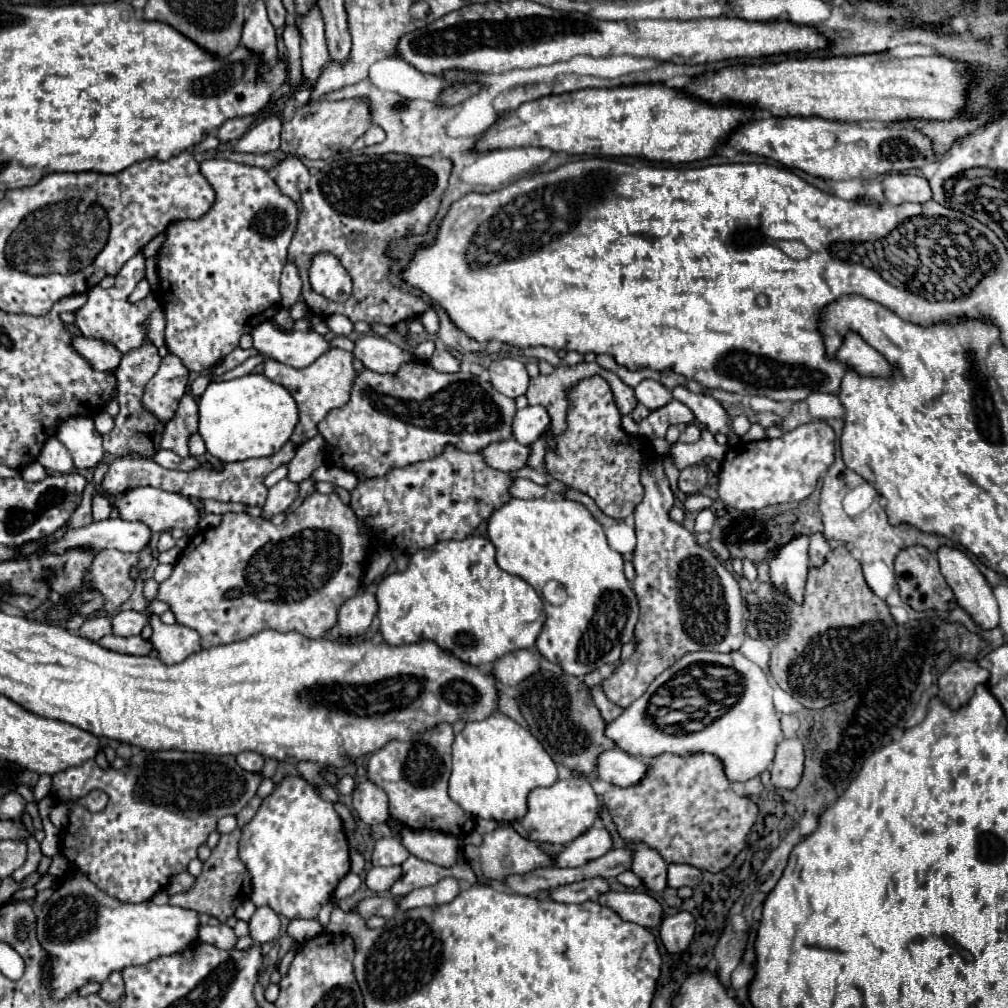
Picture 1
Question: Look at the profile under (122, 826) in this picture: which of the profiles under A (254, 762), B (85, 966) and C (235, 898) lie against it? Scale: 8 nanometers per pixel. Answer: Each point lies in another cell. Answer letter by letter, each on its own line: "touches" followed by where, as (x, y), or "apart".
A: touches (244, 769)
B: touches (106, 891)
C: touches (246, 805)

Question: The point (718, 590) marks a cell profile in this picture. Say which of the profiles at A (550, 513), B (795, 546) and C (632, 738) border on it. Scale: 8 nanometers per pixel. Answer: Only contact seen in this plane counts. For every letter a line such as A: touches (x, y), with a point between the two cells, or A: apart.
A: touches (639, 609)
B: apart
C: touches (673, 664)

